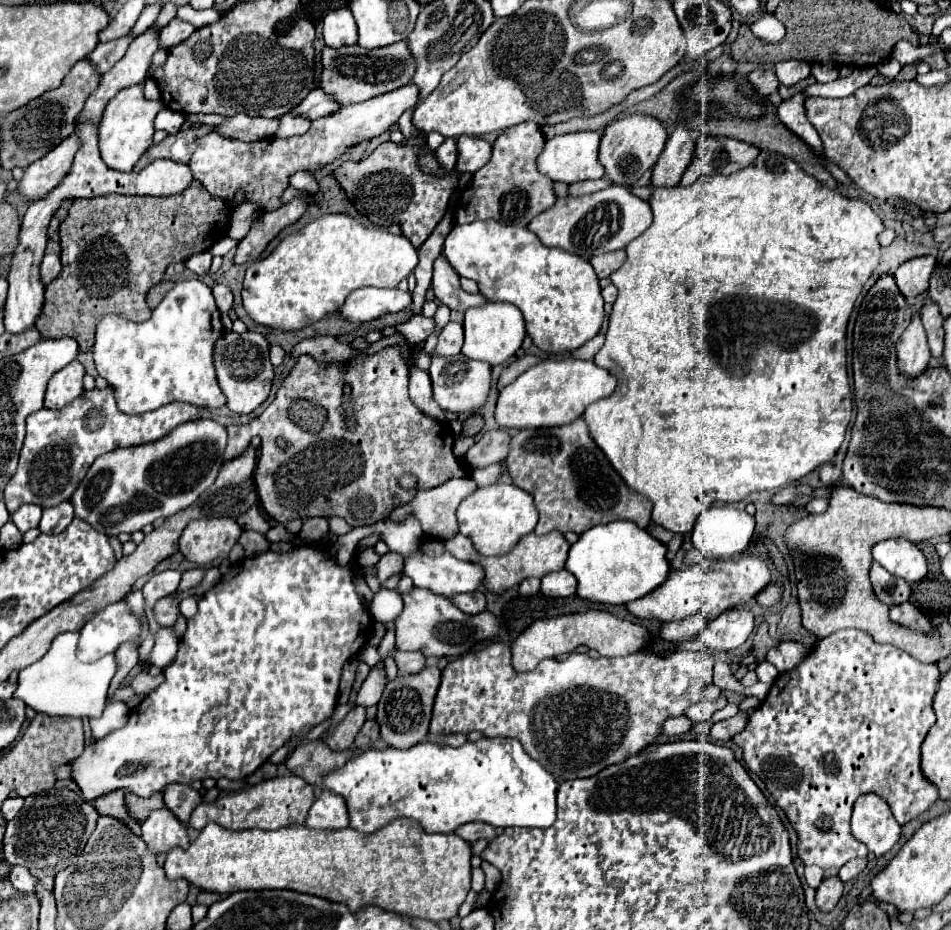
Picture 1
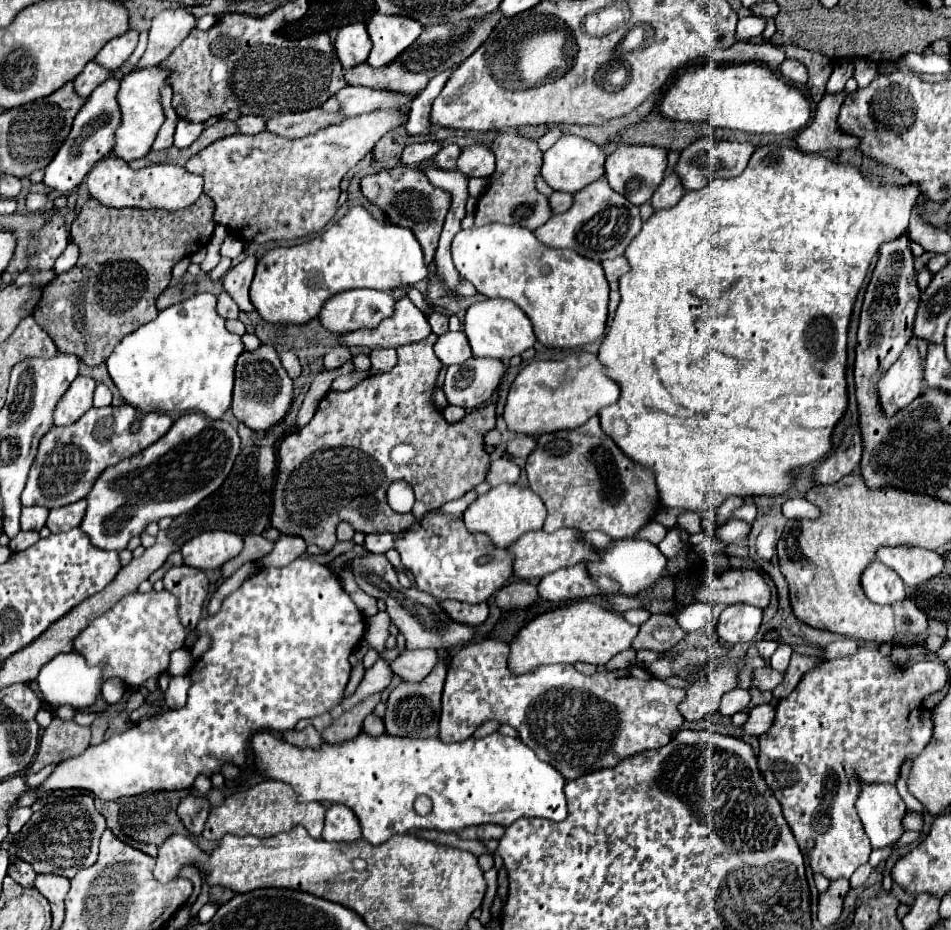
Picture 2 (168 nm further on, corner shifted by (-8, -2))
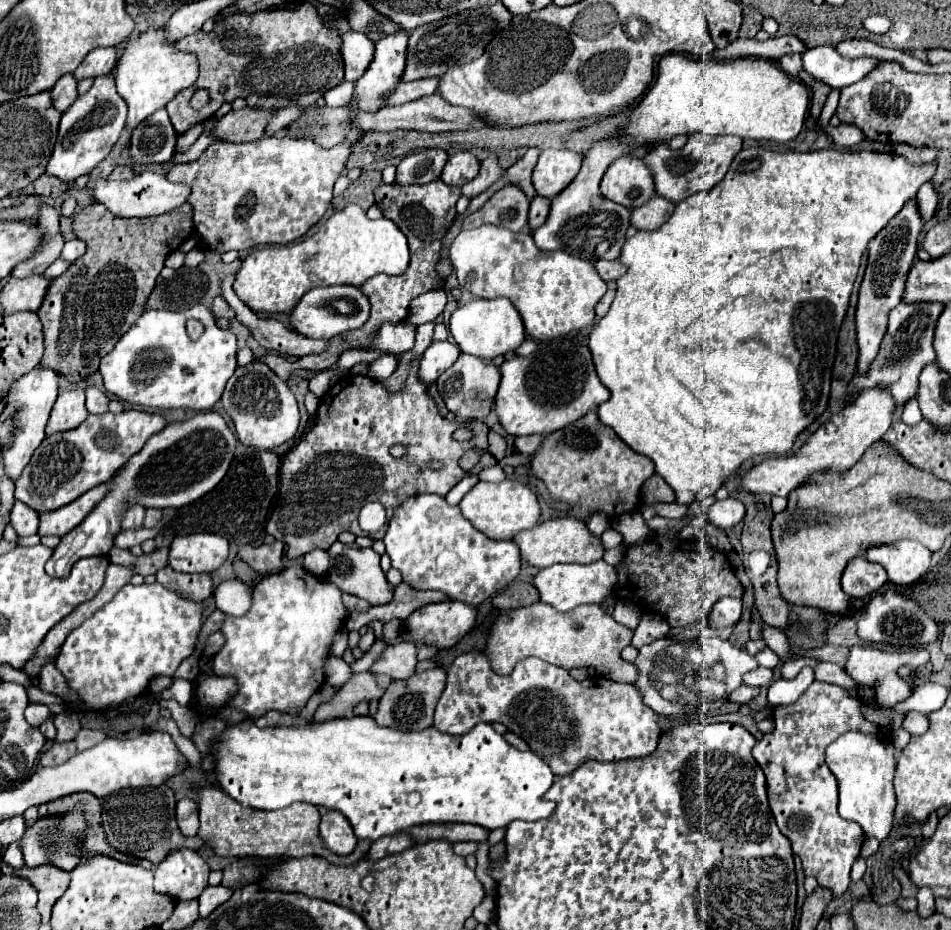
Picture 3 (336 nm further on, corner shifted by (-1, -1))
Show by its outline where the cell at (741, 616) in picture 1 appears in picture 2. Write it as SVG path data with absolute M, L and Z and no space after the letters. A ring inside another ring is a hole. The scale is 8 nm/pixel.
M735 603L723 609L717 621L719 637L729 643L753 643L755 635L759 633L763 619L763 611L759 607L747 603Z

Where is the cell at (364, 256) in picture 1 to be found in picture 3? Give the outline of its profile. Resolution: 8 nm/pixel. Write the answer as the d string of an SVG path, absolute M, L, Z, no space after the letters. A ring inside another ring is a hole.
M348 204L302 242L252 250L236 272L234 292L254 312L290 312L298 304L298 298L316 286L360 286L380 272L402 274L408 262L406 236L392 220L384 216L370 220L358 204Z

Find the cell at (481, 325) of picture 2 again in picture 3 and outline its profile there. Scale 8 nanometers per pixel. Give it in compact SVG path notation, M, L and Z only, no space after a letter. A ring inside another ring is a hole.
M478 298L468 304L458 306L456 312L450 316L448 330L454 336L454 340L462 352L484 358L484 360L490 360L494 356L502 356L510 350L516 350L526 338L522 318L508 298L496 298L496 300Z

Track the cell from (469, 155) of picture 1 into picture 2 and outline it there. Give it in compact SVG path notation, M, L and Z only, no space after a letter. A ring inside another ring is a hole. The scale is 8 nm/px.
M481 143L469 145L461 153L457 169L469 177L489 177L495 171L495 155Z

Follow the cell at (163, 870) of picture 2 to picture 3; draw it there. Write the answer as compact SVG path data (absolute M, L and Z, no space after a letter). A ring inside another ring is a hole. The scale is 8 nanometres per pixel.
M176 850L154 868L154 890L176 898L176 902L194 900L204 892L204 888L208 888L208 874L210 874L208 864L196 852Z

